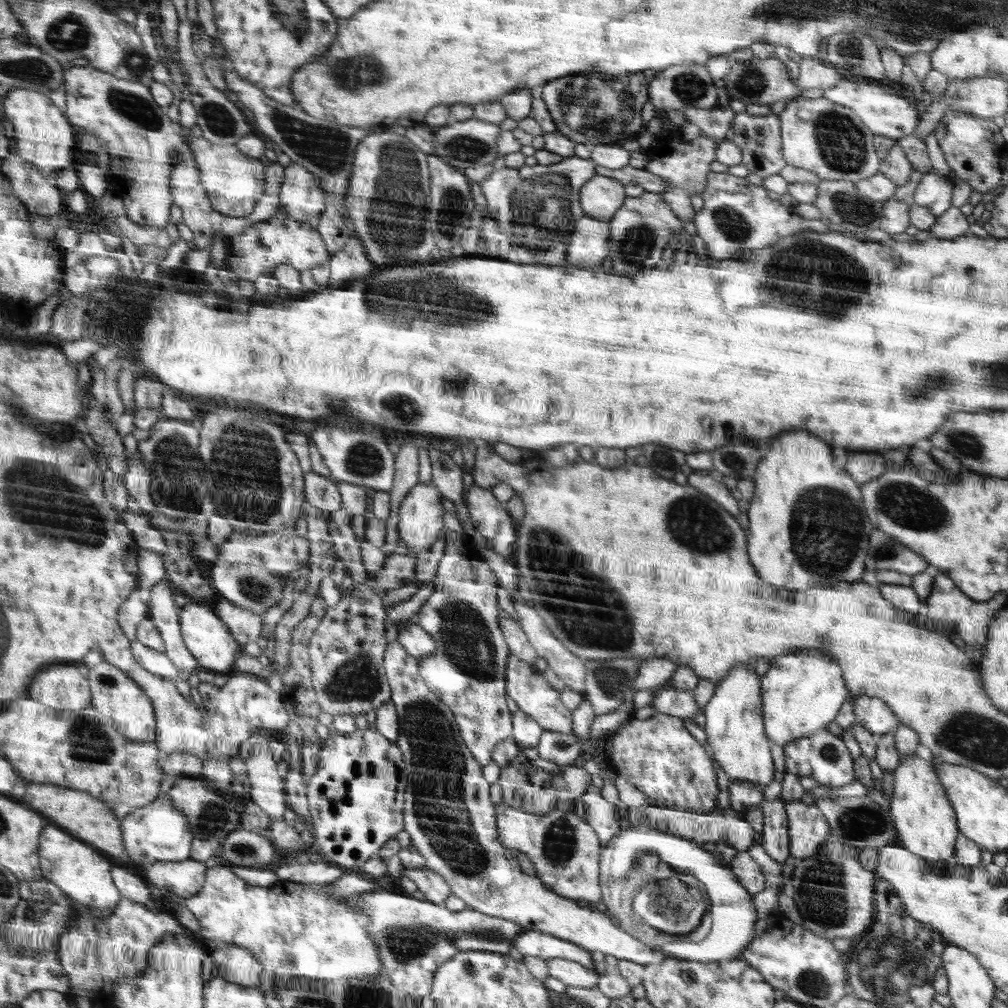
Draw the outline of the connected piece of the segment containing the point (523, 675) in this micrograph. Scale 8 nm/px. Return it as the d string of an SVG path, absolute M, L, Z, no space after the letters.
M509 654L508 668L508 693L510 698L516 702L520 711L530 715L530 718L545 730L554 730L570 734L573 732L573 716L570 716L570 710L560 702L558 692L548 686L548 682L534 672L526 662L522 662L516 655Z

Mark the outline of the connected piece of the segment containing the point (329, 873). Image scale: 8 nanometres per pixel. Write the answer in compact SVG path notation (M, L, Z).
M321 860L309 864L282 864L275 867L274 872L278 879L288 882L324 885L338 880L350 870Z

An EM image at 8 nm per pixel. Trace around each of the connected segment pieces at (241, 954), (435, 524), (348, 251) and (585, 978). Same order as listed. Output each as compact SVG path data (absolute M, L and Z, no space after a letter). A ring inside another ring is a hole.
M230 945L226 950L212 950L214 974L220 978L230 978L231 983L242 986L260 985L262 965L246 948Z
M435 482L416 484L403 498L399 511L400 550L416 554L430 550L444 528L440 493Z
M351 230L350 241L340 253L334 253L328 260L330 280L328 288L346 286L352 280L367 276L372 270L372 261L367 257L365 246Z
M564 958L546 960L549 975L561 980L566 987L592 988L597 986L599 974L590 967Z

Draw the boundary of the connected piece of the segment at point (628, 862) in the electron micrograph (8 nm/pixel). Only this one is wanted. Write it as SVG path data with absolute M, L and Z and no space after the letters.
M630 826L623 830L602 850L601 856L601 886L606 890L606 898L602 899L605 907L612 906L612 900L622 901L622 888L612 888L608 886L608 880L614 880L618 886L622 886L622 876L628 872L628 868L644 855L658 854L659 858L672 866L676 870L680 868L682 872L694 874L702 884L706 886L710 894L710 914L712 914L712 932L702 940L702 942L670 942L664 944L661 951L666 950L666 955L684 960L698 960L698 962L716 962L716 960L726 960L726 958L736 959L750 945L754 939L754 926L757 916L752 904L753 896L742 887L736 876L729 870L728 865L721 863L714 858L710 852L703 849L701 845L686 840L679 836L670 836L670 834L660 830L654 830L649 826L644 828L633 828Z

